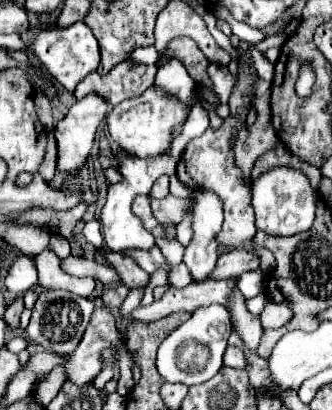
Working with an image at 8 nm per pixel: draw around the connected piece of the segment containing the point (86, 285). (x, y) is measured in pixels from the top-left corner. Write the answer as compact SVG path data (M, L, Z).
M49 248L43 250L41 254L37 254L35 262L37 262L37 270L39 270L39 286L43 286L47 290L59 290L61 288L61 290L85 296L85 298L91 296L91 292L95 288L95 280L89 276L77 278L77 276L67 274L61 268L61 260Z

